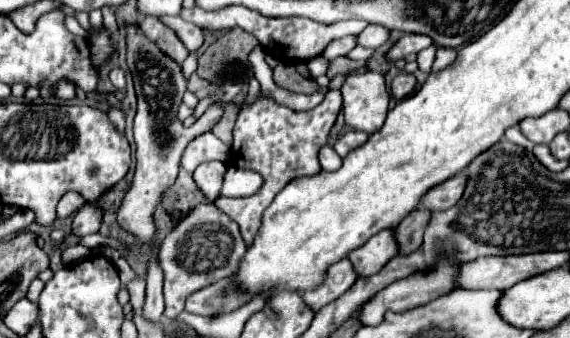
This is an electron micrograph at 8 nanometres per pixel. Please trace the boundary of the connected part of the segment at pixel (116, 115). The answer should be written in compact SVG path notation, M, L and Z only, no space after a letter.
M120 105L113 107L110 106L107 112L109 120L116 126L119 133L124 133L126 127L126 113Z

